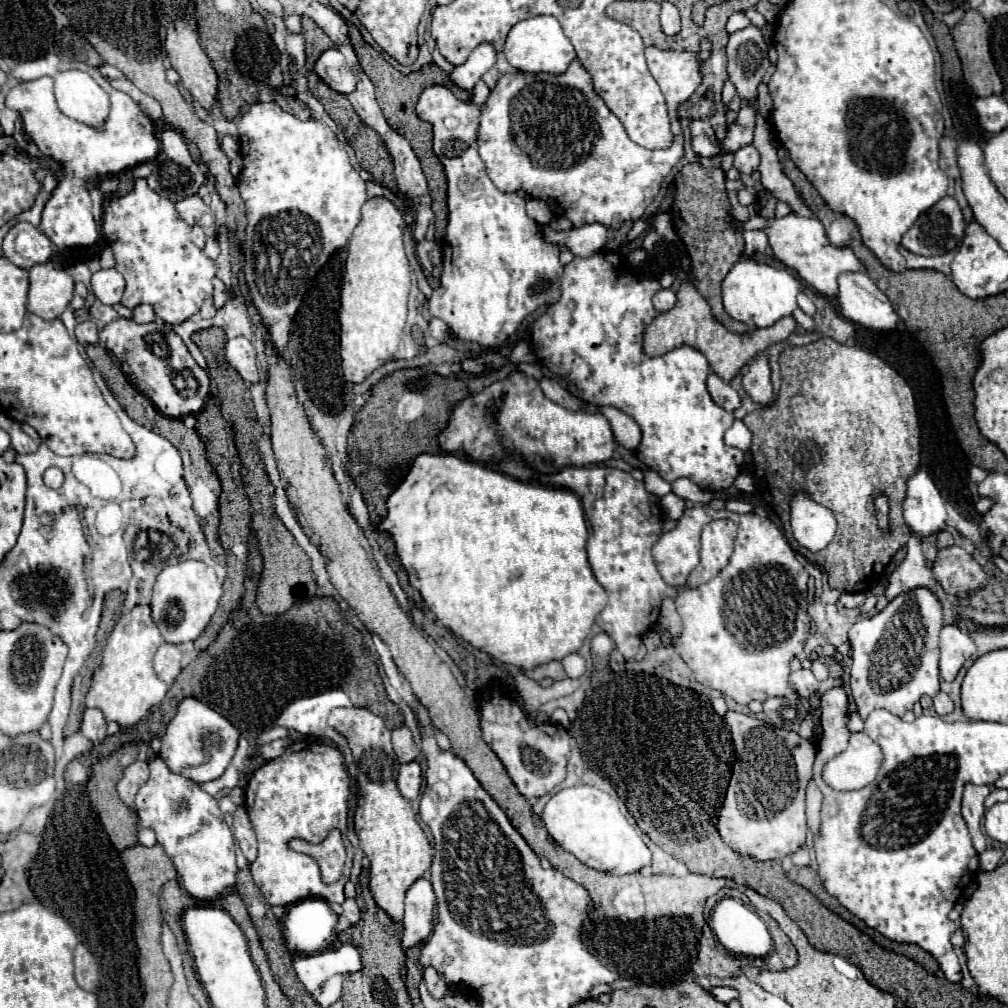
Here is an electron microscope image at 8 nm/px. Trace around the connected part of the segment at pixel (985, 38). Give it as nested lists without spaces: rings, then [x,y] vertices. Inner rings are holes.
[[[967,11],[963,21],[953,29],[953,39],[955,39],[955,47],[957,53],[961,57],[963,63],[963,77],[965,83],[971,87],[971,91],[977,97],[987,97],[987,95],[999,95],[1003,91],[1003,83],[1001,77],[993,65],[991,59],[991,51],[989,51],[989,23],[985,21],[985,17],[979,11]]]

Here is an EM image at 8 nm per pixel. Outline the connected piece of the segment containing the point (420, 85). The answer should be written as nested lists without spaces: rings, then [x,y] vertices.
[[[351,25],[349,29],[349,37],[351,37],[351,43],[355,47],[355,53],[357,53],[357,59],[359,59],[359,65],[361,69],[365,71],[365,75],[369,75],[369,79],[373,79],[373,85],[375,85],[375,91],[377,91],[377,103],[379,107],[383,109],[383,115],[387,119],[387,123],[405,139],[409,139],[417,159],[421,161],[421,167],[425,171],[425,177],[427,177],[427,183],[429,183],[429,193],[431,193],[431,199],[433,199],[433,213],[435,213],[435,241],[437,243],[443,243],[443,237],[445,237],[445,227],[447,227],[447,181],[445,181],[445,175],[443,175],[443,165],[441,161],[437,159],[437,155],[433,153],[433,147],[431,147],[431,125],[421,121],[415,113],[415,105],[417,105],[417,99],[419,99],[419,93],[429,87],[429,81],[423,81],[421,79],[421,71],[419,71],[419,81],[415,81],[415,73],[411,75],[403,75],[401,71],[393,69],[383,57],[381,53],[377,53],[369,43],[363,41],[361,33]]]

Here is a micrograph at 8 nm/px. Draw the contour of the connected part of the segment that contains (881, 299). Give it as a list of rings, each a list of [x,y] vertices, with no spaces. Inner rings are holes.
[[[841,273],[839,275],[839,309],[841,315],[853,323],[859,323],[869,329],[891,331],[899,323],[897,313],[891,307],[891,301],[877,285],[869,279],[867,273]]]

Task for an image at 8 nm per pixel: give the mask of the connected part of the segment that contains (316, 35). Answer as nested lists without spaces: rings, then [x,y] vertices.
[[[307,15],[301,17],[303,23],[303,35],[305,35],[305,53],[307,53],[307,69],[313,69],[317,57],[333,47],[333,41],[317,27],[317,23],[313,23],[313,19],[309,19]]]

